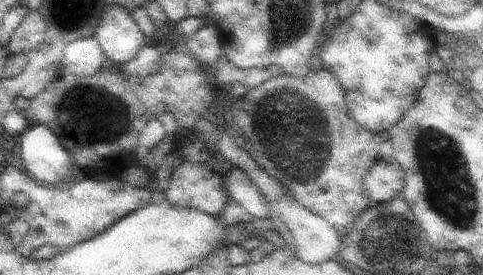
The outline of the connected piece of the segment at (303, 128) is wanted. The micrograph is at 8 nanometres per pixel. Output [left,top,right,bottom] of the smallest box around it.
[228,67,382,238]

